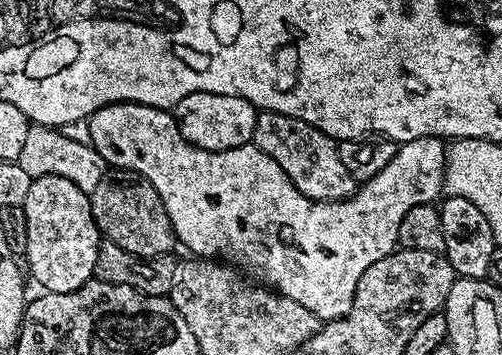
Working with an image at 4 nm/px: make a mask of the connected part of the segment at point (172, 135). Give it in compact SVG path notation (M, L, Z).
M109 104L89 117L89 124L89 143L106 159L107 165L111 169L129 170L138 173L160 194L160 198L168 210L168 218L174 227L175 237L180 241L181 247L183 244L184 247L191 248L194 251L191 253L195 257L217 258L243 273L251 274L250 272L255 272L259 276L259 278L257 277L259 281L265 282L271 289L277 290L281 295L300 302L300 306L312 310L312 314L316 314L319 321L322 322L335 320L344 314L348 314L349 308L353 306L353 295L356 292L361 274L371 264L395 250L398 244L400 218L404 218L404 214L408 214L408 210L412 210L412 206L434 204L444 192L443 180L446 173L447 145L436 136L425 136L424 138L399 143L396 158L392 158L392 162L388 162L388 166L384 166L384 170L380 170L380 174L376 174L376 178L365 181L355 191L354 195L349 196L346 200L309 200L307 196L300 194L300 190L296 190L296 186L292 186L288 174L284 174L284 170L280 170L280 166L276 166L276 162L272 162L272 158L268 158L268 154L264 154L264 150L260 150L254 143L251 142L239 148L224 150L223 152L209 152L203 148L197 148L183 138L173 115L165 108L153 108L147 104Z

